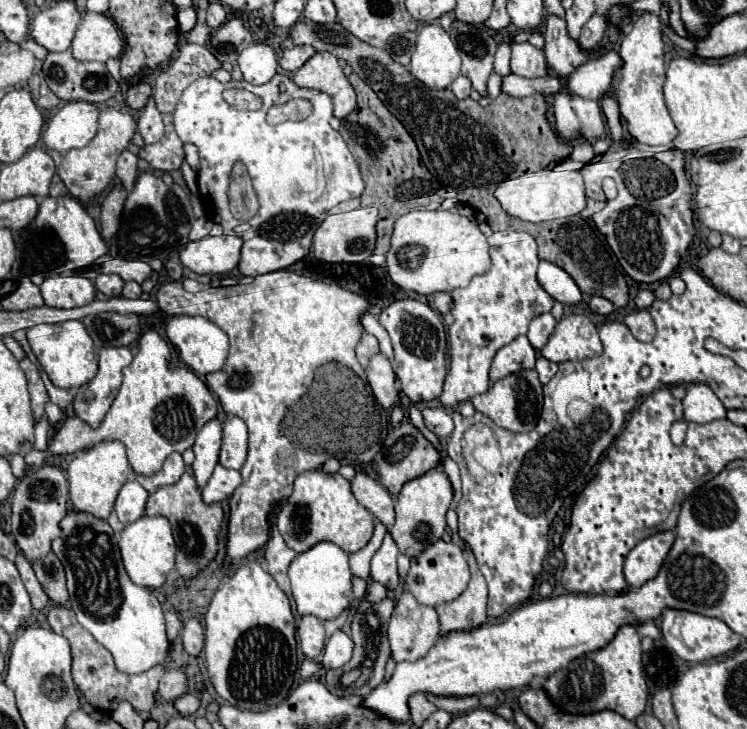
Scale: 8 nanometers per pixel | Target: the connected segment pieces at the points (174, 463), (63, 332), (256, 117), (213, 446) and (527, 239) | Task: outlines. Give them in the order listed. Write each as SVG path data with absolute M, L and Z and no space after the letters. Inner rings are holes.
M174 452L174 454L170 454L170 456L166 458L164 466L162 466L156 474L152 474L152 476L138 476L136 480L138 480L148 492L154 492L154 490L158 490L160 486L174 484L174 482L184 474L184 470L186 470L186 466L184 466L182 456L180 456L178 452Z
M78 320L58 322L58 324L40 324L28 330L28 342L32 352L36 354L40 366L48 374L54 386L58 388L72 388L90 382L98 370L98 356L90 356L94 352L94 344Z
M278 74L268 84L262 86L252 86L250 82L242 80L242 88L248 88L250 92L262 98L262 108L236 110L222 100L222 90L226 90L228 86L230 84L222 84L212 78L200 78L194 84L190 84L176 104L174 128L182 142L192 142L200 150L198 182L202 182L200 186L200 190L204 192L202 202L206 208L206 216L220 224L224 228L224 234L232 234L234 228L240 224L238 220L232 218L228 210L228 178L232 166L238 160L248 166L248 174L254 182L254 190L260 200L260 210L248 222L250 224L248 232L242 232L244 246L238 268L242 276L258 276L288 268L290 264L304 258L312 246L312 236L316 228L324 220L320 214L328 213L330 208L344 200L360 198L364 182L354 156L350 154L350 150L346 152L346 148L344 154L340 152L340 176L326 176L324 172L322 162L324 154L320 152L326 150L318 146L322 146L322 142L340 142L342 138L341 134L332 130L330 126L332 100L326 92L298 88L284 74ZM280 82L284 82L286 86L284 92L278 90ZM292 98L308 98L314 104L312 114L302 122L284 122L278 126L270 126L266 122L268 108L274 104L288 102Z
M214 418L204 424L204 428L200 430L200 434L194 442L194 448L192 448L196 454L192 470L194 470L200 490L206 486L208 478L212 476L214 466L218 464L220 442L222 442L222 422L218 418Z
M526 222L526 224L532 224L532 226L528 226L528 230L524 232L524 230L504 230L504 231L495 231L492 230L492 234L488 236L488 244L490 244L490 258L492 258L492 266L490 266L490 270L484 274L484 276L476 276L476 278L472 278L472 282L468 284L468 286L464 286L464 288L456 288L456 290L452 290L452 298L454 298L454 306L452 306L452 316L456 318L454 320L454 324L448 328L448 338L450 338L450 370L448 370L448 374L446 374L446 380L444 380L444 388L442 388L442 394L440 394L440 398L438 398L438 402L442 404L442 406L446 406L446 408L452 408L452 406L456 406L456 404L462 404L462 402L466 402L466 400L470 400L472 396L476 396L476 394L482 394L482 392L486 392L488 388L490 388L490 380L488 380L488 370L490 370L490 364L492 364L492 358L494 358L494 354L496 354L496 350L500 350L502 346L506 346L508 342L512 342L516 336L520 336L520 334L526 334L528 332L528 324L530 324L530 320L532 318L536 318L536 316L540 316L540 314L544 314L544 312L550 312L552 310L552 304L554 304L554 300L552 300L552 296L538 284L538 278L536 278L536 270L538 270L538 256L540 259L540 250L550 250L552 246L540 246L540 240L544 240L544 238L554 238L556 242L558 242L556 234L546 233L542 230L542 223L531 223Z

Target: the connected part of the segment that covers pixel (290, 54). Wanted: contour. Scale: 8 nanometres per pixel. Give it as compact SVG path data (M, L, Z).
M292 46L286 48L278 60L278 64L282 66L282 70L286 72L296 72L310 56L314 56L314 48L312 46Z

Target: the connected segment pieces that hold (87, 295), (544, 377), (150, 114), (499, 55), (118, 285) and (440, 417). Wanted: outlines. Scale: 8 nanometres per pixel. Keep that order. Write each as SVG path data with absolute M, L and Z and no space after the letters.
M78 274L45 278L40 290L46 306L54 308L78 308L96 298L96 288L92 280Z
M540 356L540 358L536 360L536 370L538 370L538 374L540 374L540 382L542 382L542 384L548 384L550 378L556 374L558 364L554 364L554 362L550 362L550 360L546 360L546 358Z
M148 100L148 104L140 110L138 132L142 134L146 144L154 144L154 142L158 142L164 136L162 114L158 112L158 108L156 108L156 104L152 100Z
M500 44L494 56L494 72L500 76L510 74L511 48L508 44Z
M100 274L94 284L96 284L96 288L102 294L106 294L108 298L112 298L112 296L120 296L122 286L124 286L124 280L118 274Z
M426 408L426 410L422 410L422 416L424 416L426 426L440 438L448 438L452 434L454 422L446 408Z

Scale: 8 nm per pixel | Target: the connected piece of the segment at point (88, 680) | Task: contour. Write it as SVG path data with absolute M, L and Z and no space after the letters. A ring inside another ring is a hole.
M52 604L48 610L48 624L54 632L62 634L72 648L72 678L74 684L78 686L78 690L84 694L86 702L94 708L94 710L114 710L118 706L118 702L126 700L132 704L134 710L138 712L148 712L156 708L156 694L158 694L158 682L162 678L162 674L166 672L166 666L154 666L142 674L122 674L116 670L114 666L114 658L112 654L94 640L94 636L80 626L80 622L76 620L76 614L70 606L60 606L60 604Z

